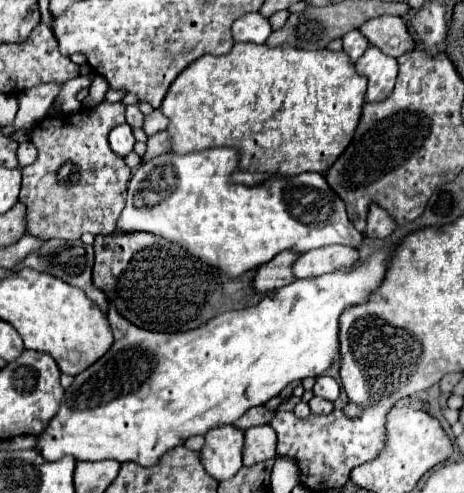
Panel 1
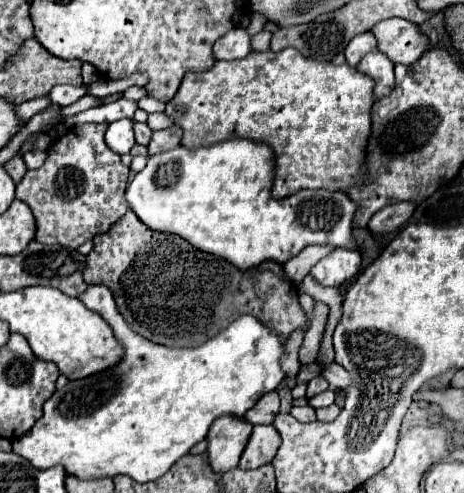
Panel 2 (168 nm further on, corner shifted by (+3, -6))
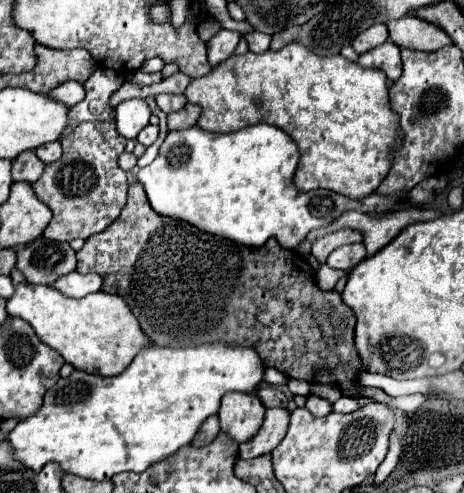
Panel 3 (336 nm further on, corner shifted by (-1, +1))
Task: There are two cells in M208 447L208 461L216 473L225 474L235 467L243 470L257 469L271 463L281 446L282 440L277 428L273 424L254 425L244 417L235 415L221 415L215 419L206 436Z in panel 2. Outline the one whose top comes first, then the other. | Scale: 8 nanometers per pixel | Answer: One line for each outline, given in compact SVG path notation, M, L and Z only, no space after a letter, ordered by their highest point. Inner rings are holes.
M221 415L213 421L206 436L206 452L213 471L225 474L238 467L253 427L244 417L235 415Z
M273 424L254 425L238 466L243 470L249 470L271 463L281 443L281 436Z

